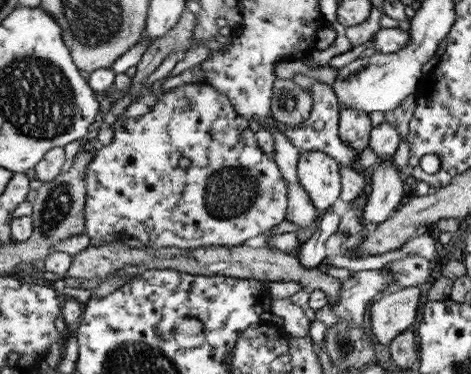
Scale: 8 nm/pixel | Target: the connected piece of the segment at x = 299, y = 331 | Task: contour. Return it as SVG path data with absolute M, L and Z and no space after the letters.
M289 297L274 298L270 312L284 320L283 328L294 338L310 336L310 320L303 307L296 306Z

